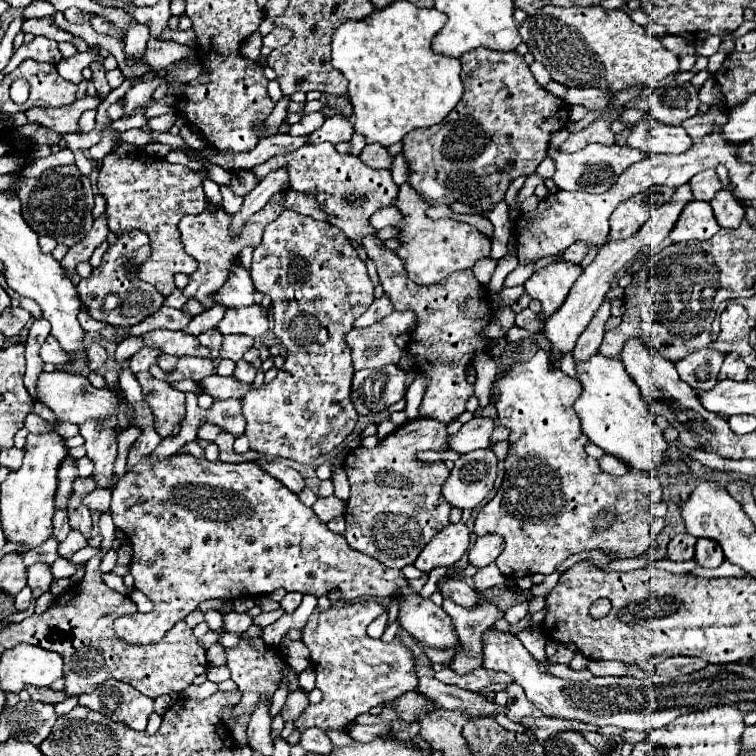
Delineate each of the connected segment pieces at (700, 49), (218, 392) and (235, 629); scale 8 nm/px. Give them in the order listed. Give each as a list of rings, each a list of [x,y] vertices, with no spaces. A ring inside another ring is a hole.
[[[708,36],[706,40],[698,42],[698,46],[696,46],[696,54],[708,58],[708,56],[712,56],[712,54],[720,48],[720,42],[722,42],[722,36]]]
[[[212,374],[212,376],[204,378],[200,382],[200,386],[202,386],[204,394],[208,394],[212,398],[218,398],[218,400],[242,398],[242,394],[250,390],[248,384],[236,382],[236,378],[232,378],[232,376],[218,376],[218,374]]]
[[[228,612],[224,614],[224,630],[232,632],[232,634],[244,634],[252,624],[252,616],[250,614],[236,614],[236,612]]]

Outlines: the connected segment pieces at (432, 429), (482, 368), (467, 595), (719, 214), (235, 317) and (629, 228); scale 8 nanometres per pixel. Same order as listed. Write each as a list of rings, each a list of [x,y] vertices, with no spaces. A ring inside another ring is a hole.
[[[418,418],[400,426],[376,448],[354,448],[344,458],[344,470],[350,482],[350,498],[344,514],[346,542],[350,548],[376,558],[388,568],[414,564],[420,550],[434,534],[448,526],[450,506],[442,496],[442,484],[448,478],[444,462],[422,466],[414,458],[418,450],[446,450],[446,424]]]
[[[476,356],[474,368],[476,368],[474,394],[480,400],[480,408],[484,408],[490,402],[490,390],[496,380],[496,362],[490,356]]]
[[[446,578],[444,582],[438,582],[438,592],[442,594],[442,598],[450,598],[452,602],[468,608],[480,602],[480,596],[474,592],[474,588],[470,588],[468,584],[464,584],[462,580],[454,580],[454,578]]]
[[[720,190],[716,198],[710,202],[714,208],[714,216],[722,228],[736,228],[744,220],[744,208],[736,198],[730,194],[730,190]]]
[[[258,304],[246,308],[232,308],[226,310],[224,318],[218,322],[216,328],[222,336],[244,334],[258,338],[268,330],[268,314],[264,314],[264,310]]]
[[[636,194],[634,198],[622,202],[610,216],[610,240],[624,240],[638,232],[638,228],[648,220],[648,212],[652,210],[650,204],[646,204],[646,194]]]

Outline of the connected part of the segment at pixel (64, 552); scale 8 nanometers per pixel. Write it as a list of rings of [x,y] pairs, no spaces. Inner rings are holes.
[[[70,530],[68,538],[66,538],[66,540],[64,540],[64,542],[58,546],[58,554],[60,554],[62,558],[70,560],[70,556],[72,556],[74,552],[82,550],[86,544],[88,544],[88,540],[86,540],[84,536],[80,536],[80,532],[74,532],[74,530]]]

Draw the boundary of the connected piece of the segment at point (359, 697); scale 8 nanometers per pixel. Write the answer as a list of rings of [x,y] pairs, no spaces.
[[[374,600],[352,602],[326,612],[312,612],[306,628],[302,630],[302,640],[310,648],[316,686],[322,690],[324,698],[320,704],[308,706],[294,722],[300,732],[312,726],[322,730],[344,730],[356,716],[368,712],[372,706],[380,706],[416,688],[418,676],[414,672],[410,650],[400,644],[400,640],[386,644],[382,640],[372,640],[366,634],[366,626],[382,612],[382,606]]]

